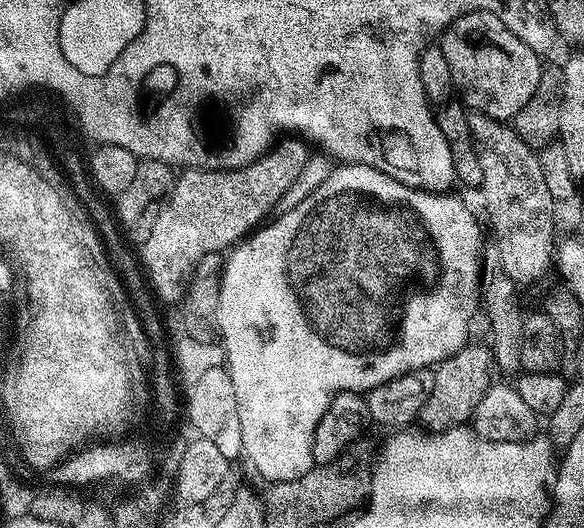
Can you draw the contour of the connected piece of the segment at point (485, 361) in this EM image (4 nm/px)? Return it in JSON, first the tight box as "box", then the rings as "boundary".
{"box":[418,343,491,433],"boundary":[[[470,343],[461,348],[451,358],[447,358],[442,364],[436,365],[433,377],[435,386],[431,390],[431,395],[427,398],[427,403],[420,411],[418,419],[424,424],[424,429],[430,433],[445,432],[447,429],[464,425],[472,419],[475,406],[479,404],[483,394],[490,386],[489,364],[491,368],[491,356],[479,345]]]}

